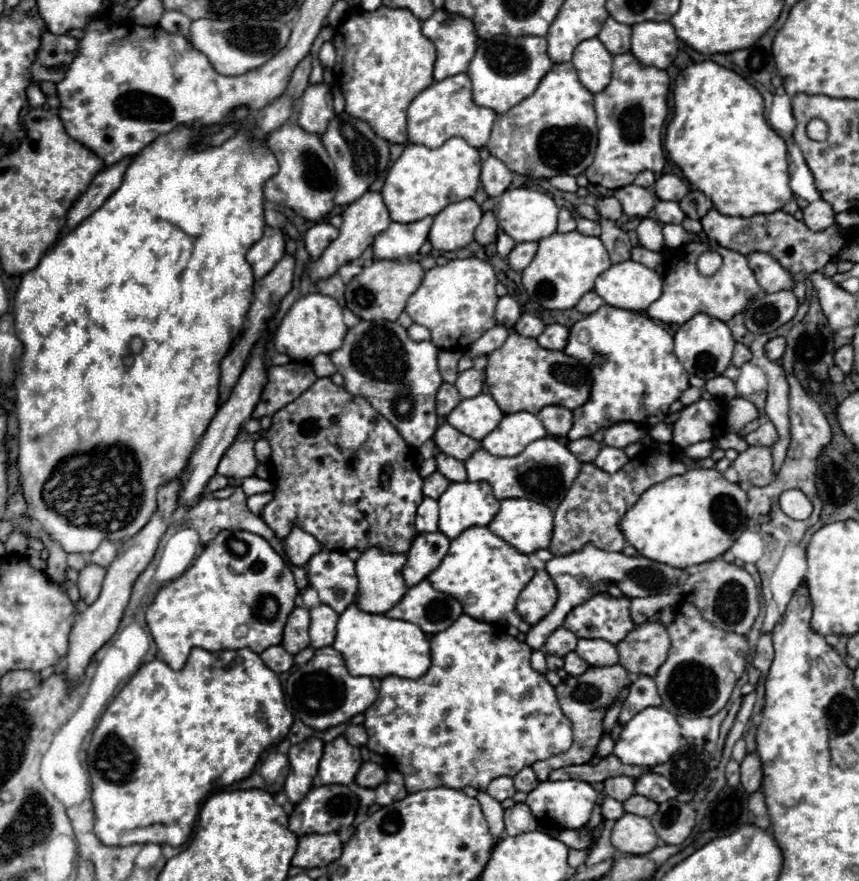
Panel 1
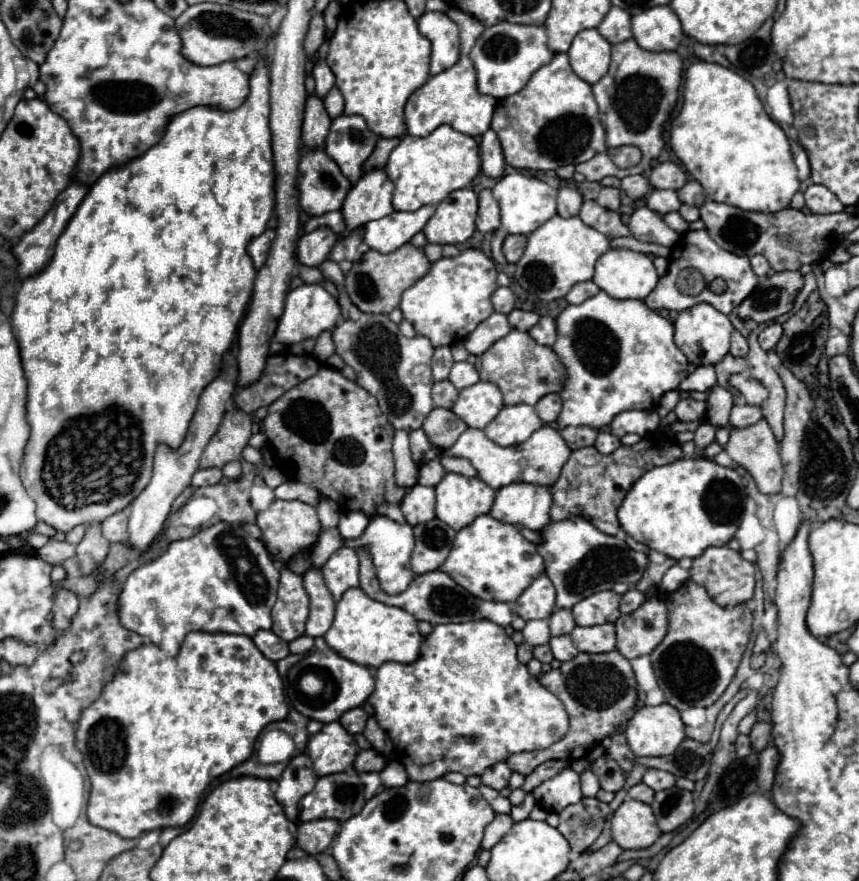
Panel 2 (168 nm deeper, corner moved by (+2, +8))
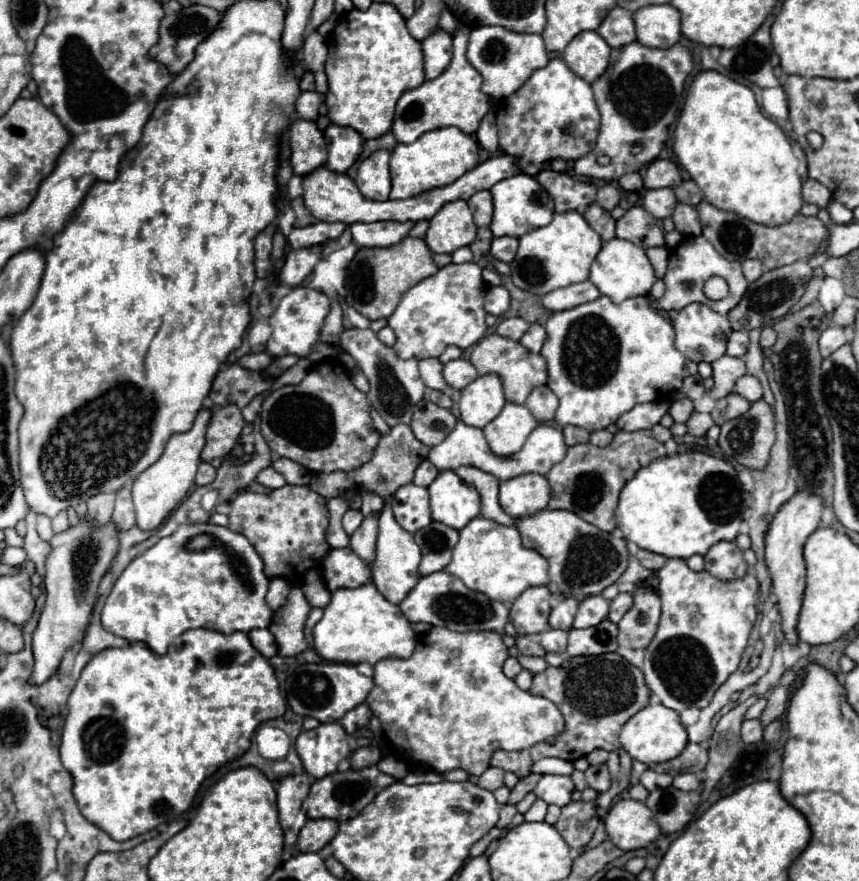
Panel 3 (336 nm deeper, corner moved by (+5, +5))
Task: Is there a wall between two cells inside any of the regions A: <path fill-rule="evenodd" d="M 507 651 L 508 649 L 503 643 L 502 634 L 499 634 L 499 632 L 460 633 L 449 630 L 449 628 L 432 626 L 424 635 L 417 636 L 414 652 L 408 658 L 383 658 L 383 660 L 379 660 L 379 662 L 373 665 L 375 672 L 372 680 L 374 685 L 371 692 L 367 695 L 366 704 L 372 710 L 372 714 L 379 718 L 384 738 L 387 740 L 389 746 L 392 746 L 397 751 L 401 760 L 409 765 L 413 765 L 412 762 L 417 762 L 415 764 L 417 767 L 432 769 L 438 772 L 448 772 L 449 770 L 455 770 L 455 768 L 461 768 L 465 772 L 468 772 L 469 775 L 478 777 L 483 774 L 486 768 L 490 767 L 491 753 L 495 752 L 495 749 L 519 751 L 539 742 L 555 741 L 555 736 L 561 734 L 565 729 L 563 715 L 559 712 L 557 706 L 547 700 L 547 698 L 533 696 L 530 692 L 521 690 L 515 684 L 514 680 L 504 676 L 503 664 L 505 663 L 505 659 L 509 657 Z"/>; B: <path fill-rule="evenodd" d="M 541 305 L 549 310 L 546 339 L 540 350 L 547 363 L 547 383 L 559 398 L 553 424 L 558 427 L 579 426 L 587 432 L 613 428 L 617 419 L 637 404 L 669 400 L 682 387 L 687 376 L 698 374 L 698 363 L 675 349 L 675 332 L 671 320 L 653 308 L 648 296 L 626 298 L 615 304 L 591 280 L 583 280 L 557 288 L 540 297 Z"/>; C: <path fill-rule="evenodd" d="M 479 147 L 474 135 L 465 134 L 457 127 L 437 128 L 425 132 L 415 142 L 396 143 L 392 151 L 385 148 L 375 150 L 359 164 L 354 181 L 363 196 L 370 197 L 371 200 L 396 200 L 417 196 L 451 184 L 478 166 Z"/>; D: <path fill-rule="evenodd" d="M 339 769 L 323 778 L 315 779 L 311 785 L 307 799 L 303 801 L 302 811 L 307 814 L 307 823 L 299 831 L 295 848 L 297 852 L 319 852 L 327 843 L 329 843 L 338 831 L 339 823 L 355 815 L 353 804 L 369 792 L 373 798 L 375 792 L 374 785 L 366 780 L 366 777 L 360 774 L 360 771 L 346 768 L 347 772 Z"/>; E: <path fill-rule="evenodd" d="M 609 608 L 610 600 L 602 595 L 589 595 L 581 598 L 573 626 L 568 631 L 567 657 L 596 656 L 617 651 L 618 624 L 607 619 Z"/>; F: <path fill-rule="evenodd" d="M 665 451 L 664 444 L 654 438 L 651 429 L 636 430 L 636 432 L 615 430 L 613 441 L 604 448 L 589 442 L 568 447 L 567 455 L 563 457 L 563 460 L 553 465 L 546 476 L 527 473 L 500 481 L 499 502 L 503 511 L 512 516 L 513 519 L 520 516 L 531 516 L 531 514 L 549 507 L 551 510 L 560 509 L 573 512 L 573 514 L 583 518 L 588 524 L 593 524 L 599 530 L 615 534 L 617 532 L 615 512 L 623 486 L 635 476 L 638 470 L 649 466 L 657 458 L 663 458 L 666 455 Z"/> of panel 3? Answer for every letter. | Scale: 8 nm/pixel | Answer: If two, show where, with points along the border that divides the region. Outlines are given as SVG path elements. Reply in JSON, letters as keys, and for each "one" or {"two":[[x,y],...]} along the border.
{"A":"one","B":{"two":[[602,295],[574,307],[550,313]]},"C":{"two":[[391,151],[389,156],[389,197]]},"D":{"two":[[308,819],[329,817],[338,823]]},"E":{"two":[[606,619],[603,619],[594,626],[572,628]]},"F":{"two":[[546,476],[551,491],[547,502],[548,506]]}}

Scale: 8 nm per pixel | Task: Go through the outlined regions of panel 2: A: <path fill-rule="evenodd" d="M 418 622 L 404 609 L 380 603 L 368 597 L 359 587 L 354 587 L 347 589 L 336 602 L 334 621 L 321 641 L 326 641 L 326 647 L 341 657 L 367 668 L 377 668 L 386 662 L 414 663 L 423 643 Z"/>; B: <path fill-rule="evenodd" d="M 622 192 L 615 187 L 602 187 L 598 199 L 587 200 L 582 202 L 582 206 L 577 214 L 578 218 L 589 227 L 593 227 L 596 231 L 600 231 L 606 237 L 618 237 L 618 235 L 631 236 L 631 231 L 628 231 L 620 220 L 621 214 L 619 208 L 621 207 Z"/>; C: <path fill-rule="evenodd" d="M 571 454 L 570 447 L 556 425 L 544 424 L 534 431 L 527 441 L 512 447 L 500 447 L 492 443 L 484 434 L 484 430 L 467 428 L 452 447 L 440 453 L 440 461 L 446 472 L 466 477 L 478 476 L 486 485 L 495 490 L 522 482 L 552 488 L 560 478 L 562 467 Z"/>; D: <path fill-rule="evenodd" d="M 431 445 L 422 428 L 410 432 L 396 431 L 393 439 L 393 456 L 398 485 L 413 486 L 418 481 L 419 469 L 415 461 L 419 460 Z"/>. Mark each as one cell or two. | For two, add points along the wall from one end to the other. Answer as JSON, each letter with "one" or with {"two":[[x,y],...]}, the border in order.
{"A":"one","B":{"two":[[595,199],[604,208],[618,211]]},"C":{"two":[[443,452],[465,458],[477,475]]},"D":{"two":[[409,434],[409,451],[415,460]]}}

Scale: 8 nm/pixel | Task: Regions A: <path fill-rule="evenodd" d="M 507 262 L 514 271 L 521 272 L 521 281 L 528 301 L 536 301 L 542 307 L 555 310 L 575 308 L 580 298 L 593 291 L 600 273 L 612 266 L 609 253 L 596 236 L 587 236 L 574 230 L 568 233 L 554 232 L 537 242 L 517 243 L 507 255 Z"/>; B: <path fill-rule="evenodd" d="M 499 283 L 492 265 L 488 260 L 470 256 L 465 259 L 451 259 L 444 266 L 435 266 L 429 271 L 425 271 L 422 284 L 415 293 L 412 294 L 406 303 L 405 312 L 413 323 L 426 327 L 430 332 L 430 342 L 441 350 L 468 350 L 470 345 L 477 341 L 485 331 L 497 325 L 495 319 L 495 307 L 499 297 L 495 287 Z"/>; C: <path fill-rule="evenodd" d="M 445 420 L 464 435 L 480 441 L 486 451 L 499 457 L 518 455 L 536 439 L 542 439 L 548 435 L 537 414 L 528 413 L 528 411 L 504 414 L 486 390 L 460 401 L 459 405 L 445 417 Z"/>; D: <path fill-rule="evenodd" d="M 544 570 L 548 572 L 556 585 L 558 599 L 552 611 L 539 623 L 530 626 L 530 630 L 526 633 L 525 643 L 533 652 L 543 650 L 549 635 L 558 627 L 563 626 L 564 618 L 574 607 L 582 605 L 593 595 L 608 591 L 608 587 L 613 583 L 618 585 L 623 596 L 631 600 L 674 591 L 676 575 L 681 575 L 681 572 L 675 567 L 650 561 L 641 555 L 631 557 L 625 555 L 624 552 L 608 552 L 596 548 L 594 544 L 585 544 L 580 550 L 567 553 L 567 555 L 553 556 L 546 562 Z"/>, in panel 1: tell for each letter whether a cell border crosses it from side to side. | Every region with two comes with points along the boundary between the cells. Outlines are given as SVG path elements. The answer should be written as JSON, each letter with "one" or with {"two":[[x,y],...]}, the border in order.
{"A":{"two":[[537,241],[535,254],[530,262],[520,271]]},"B":"one","C":{"two":[[505,414],[500,422],[480,441]]},"D":"one"}

